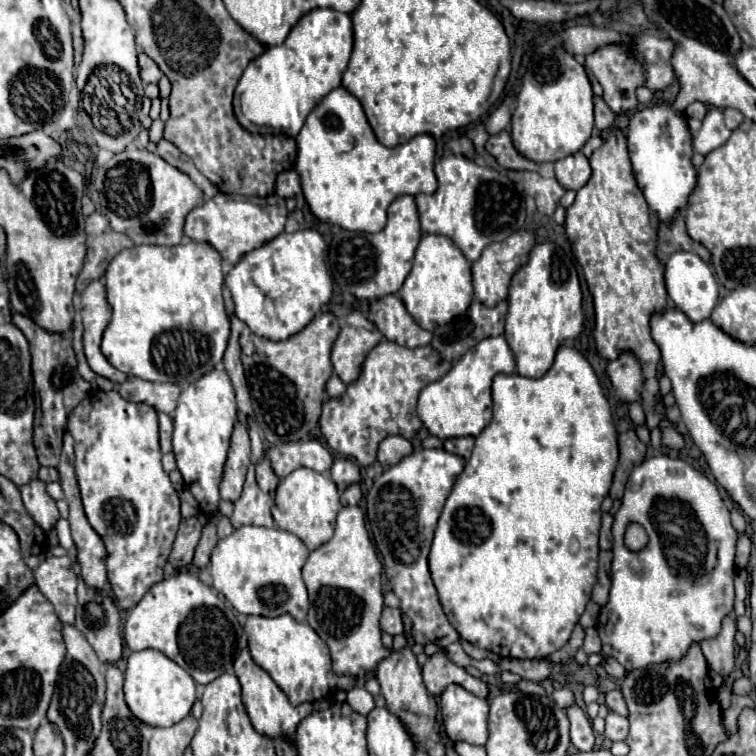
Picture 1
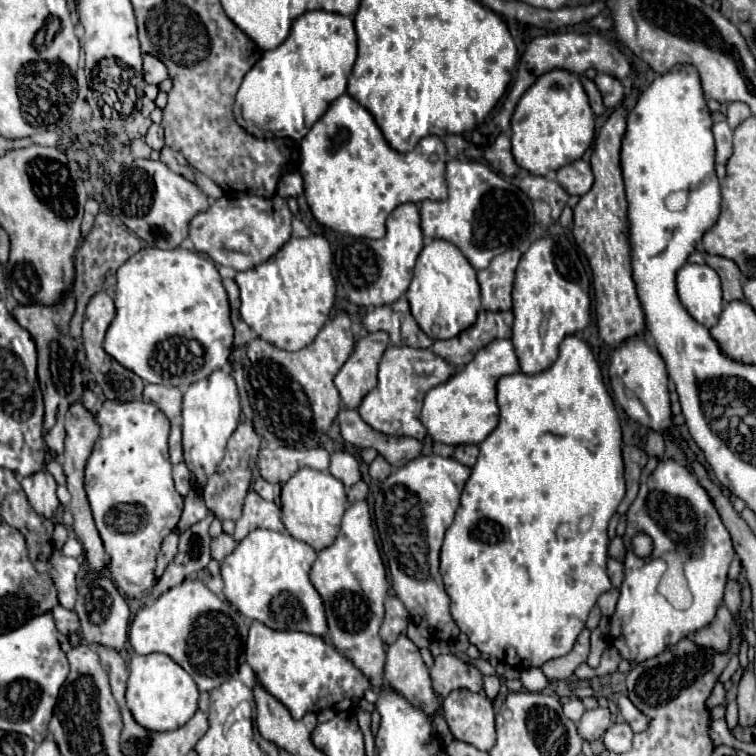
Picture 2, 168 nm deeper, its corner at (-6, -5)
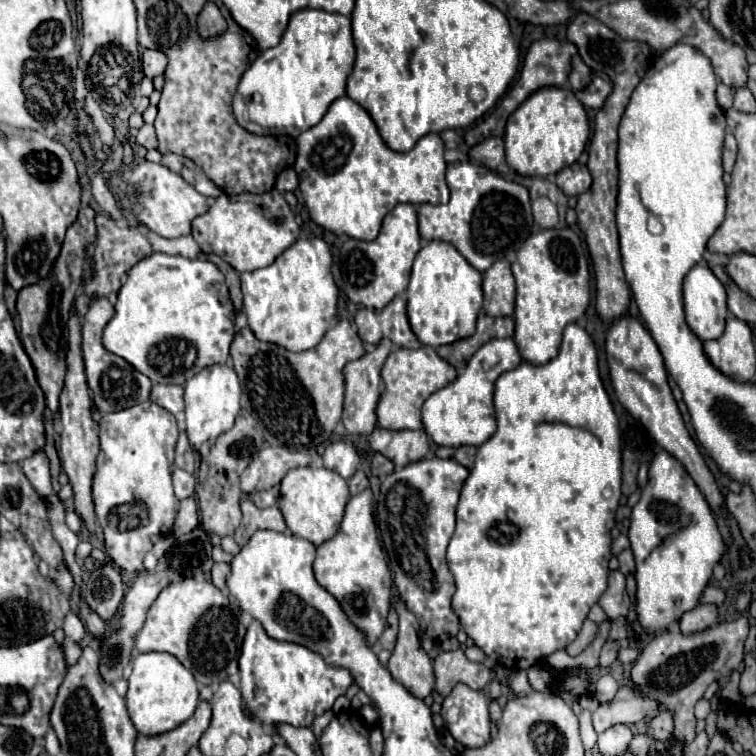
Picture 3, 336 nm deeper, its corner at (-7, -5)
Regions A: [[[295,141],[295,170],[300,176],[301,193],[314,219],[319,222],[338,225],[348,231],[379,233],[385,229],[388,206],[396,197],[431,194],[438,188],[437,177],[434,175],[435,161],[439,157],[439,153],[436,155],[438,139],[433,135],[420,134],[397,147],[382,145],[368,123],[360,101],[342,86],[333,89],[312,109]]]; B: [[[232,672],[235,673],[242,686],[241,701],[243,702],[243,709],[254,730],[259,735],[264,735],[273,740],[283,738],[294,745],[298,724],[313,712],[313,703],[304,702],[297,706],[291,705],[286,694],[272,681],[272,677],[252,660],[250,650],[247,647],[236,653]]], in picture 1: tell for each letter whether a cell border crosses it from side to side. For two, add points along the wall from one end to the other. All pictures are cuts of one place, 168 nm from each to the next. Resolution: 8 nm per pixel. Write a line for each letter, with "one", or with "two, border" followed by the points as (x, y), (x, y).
A: one
B: one

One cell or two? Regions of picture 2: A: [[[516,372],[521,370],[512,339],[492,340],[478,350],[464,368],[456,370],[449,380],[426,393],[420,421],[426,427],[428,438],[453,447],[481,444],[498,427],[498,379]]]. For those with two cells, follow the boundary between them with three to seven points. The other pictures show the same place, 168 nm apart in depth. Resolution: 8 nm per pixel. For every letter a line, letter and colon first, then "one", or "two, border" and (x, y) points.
A: one

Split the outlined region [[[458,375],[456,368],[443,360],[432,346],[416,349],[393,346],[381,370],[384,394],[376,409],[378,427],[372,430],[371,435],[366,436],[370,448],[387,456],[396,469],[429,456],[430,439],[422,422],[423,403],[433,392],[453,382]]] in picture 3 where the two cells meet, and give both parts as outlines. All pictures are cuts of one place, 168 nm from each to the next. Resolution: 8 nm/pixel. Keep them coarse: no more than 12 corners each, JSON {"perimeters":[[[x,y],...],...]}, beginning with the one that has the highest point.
{"perimeters":[[[393,346],[381,370],[378,427],[422,430],[425,399],[456,368],[432,346]],[[375,427],[366,439],[396,469],[430,454],[425,429]]]}

